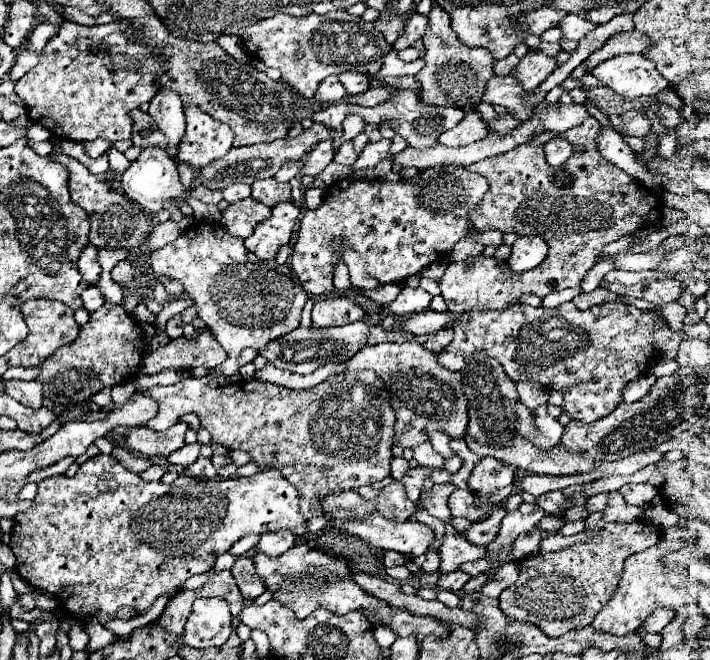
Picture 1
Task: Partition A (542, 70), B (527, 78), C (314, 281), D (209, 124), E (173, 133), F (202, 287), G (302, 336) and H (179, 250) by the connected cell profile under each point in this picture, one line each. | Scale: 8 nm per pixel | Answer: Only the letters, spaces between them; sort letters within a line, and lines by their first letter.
A B
C
D
E
F H
G

